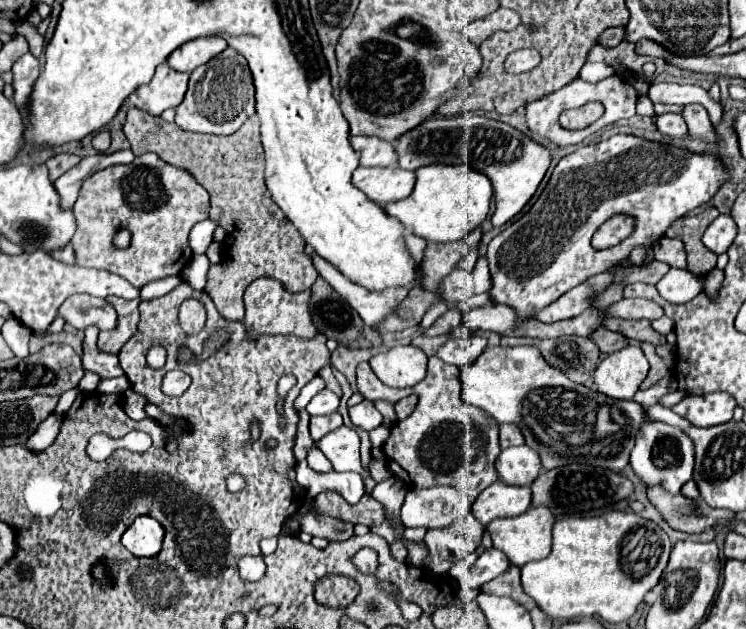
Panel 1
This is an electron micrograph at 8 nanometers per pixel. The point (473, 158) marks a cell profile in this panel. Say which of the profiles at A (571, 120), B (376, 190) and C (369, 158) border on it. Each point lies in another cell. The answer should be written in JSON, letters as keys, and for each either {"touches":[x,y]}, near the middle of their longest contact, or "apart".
{"A":"apart","B":{"touches":[406,169]},"C":{"touches":[394,150]}}

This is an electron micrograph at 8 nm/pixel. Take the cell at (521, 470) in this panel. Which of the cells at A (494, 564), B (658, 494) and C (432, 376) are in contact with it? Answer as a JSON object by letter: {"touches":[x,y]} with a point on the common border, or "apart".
{"A":"apart","B":"apart","C":{"touches":[494,464]}}

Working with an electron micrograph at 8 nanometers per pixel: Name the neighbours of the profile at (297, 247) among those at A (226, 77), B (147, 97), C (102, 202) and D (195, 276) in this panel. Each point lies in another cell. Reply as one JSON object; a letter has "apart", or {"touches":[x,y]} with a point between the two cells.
{"A":{"touches":[210,133]},"B":{"touches":[144,111]},"C":{"touches":[187,170]},"D":{"touches":[206,278]}}

